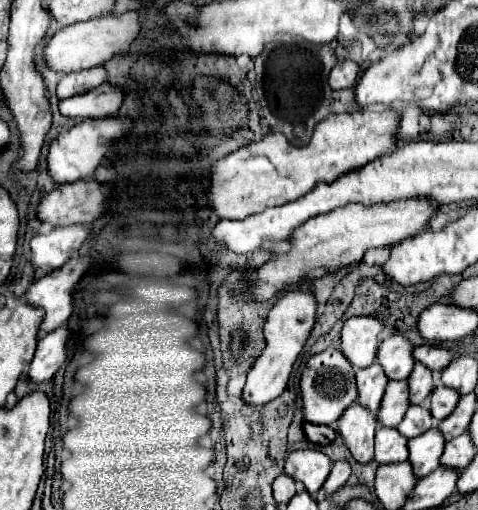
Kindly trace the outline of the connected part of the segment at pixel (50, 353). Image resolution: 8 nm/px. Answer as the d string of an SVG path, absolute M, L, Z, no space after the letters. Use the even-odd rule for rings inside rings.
M61 326L55 332L49 332L49 334L39 338L37 352L35 352L35 358L33 358L31 370L29 370L31 380L43 382L43 380L51 378L59 370L59 366L67 358L69 336L71 336L69 328Z

